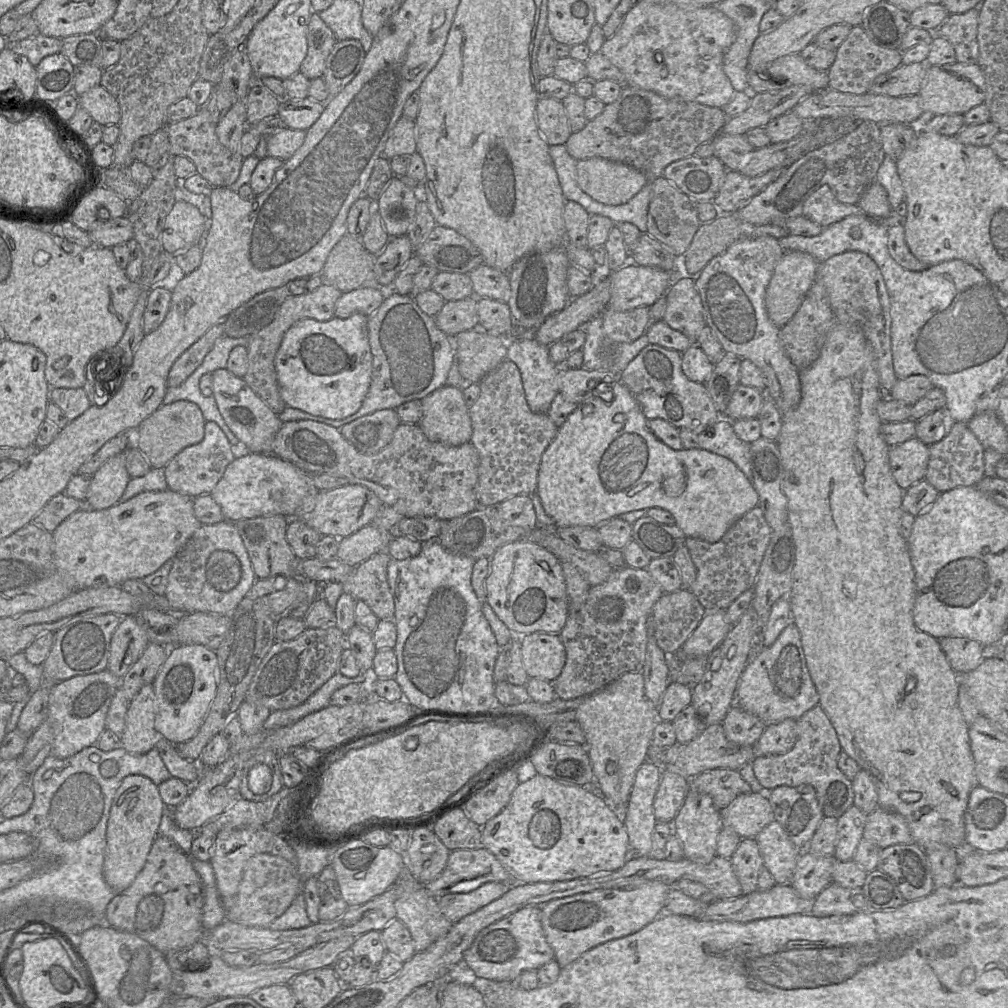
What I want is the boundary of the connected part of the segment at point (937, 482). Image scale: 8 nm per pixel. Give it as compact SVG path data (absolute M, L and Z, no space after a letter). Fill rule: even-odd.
M955 422L947 436L928 447L925 480L940 493L958 486L974 486L984 477L984 447L966 424Z

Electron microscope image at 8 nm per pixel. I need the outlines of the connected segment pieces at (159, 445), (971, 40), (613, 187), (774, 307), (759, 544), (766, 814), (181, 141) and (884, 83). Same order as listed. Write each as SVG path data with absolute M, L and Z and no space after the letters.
M188 400L163 404L134 431L134 443L145 455L152 468L164 468L184 448L202 441L206 420L200 407Z
M978 8L962 14L950 14L937 30L937 34L951 43L955 50L956 61L960 63L978 63L978 18Z
M599 157L578 161L576 171L581 189L594 200L611 206L628 202L649 183L648 177L632 166Z
M800 251L785 252L775 266L765 293L765 306L770 321L783 327L796 313L806 293L816 280L818 261L810 254Z
M757 505L737 520L715 543L686 537L691 559L696 567L696 579L689 587L705 611L726 610L744 591L753 589L756 575L771 538L772 529Z
M766 792L740 794L720 813L723 827L732 828L741 838L754 838L775 821Z
M206 106L199 107L191 117L165 125L170 143L169 153L170 156L188 157L195 164L196 172L211 186L229 187L237 180L244 158L241 153L230 151L219 141L216 126Z
M926 62L902 63L894 70L875 78L868 93L892 97L916 95L921 88L927 68Z

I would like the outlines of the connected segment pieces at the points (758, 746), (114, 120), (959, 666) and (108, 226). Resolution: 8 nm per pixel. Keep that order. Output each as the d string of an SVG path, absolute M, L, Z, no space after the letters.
M785 719L766 727L753 745L754 757L781 755L789 752L798 736L798 719Z
M100 84L79 96L78 102L103 127L118 125L121 119L118 101Z
M943 637L939 643L950 666L958 674L973 671L985 658L985 649L973 639Z
M127 215L115 219L102 219L104 223L89 233L95 246L112 248L121 243L131 242L134 232Z

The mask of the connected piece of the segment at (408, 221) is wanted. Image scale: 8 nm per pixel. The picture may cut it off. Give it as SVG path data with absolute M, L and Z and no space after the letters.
M394 175L377 201L374 201L384 228L391 238L407 235L415 219L417 203L413 189Z

